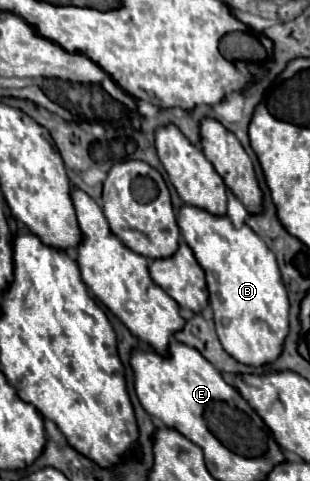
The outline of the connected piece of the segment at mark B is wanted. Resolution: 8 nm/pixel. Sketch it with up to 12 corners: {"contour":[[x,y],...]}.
{"contour":[[188,204],[178,232],[206,272],[224,350],[276,360],[290,306],[272,250]]}

